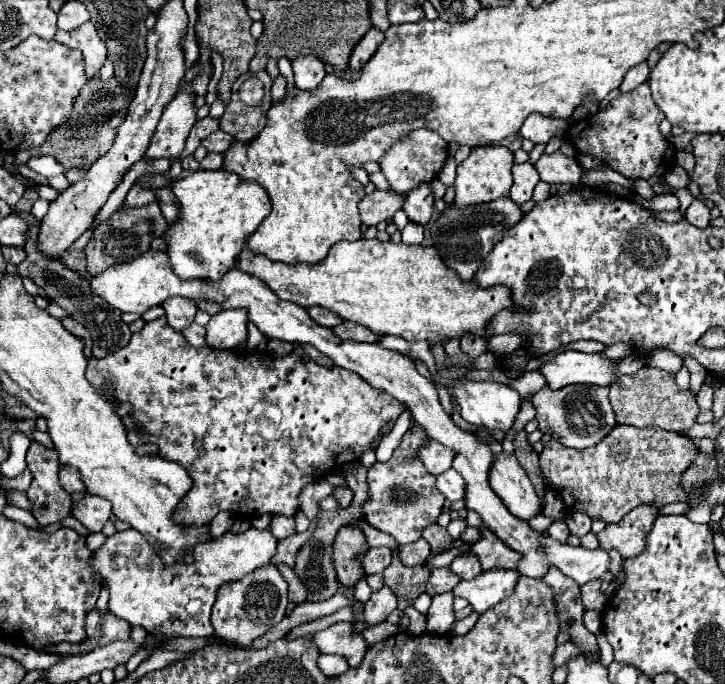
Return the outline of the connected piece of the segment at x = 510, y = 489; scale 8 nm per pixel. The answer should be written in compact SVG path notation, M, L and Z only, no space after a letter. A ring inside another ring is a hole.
M500 453L494 457L490 485L518 519L530 521L542 513L542 501L514 455Z

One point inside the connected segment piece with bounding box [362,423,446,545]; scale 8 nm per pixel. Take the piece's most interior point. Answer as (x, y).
(403, 499)

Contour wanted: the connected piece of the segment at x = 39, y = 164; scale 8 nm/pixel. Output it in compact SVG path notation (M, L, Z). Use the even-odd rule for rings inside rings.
M34 157L34 159L28 159L26 163L34 173L50 179L50 177L56 177L62 173L62 165L58 161L54 161L54 157Z

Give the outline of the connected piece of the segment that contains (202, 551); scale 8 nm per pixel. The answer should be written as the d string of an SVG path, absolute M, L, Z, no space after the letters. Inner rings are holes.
M136 529L116 531L106 539L106 543L92 553L92 575L100 577L100 583L108 587L110 601L108 609L116 617L128 621L130 625L142 625L148 633L164 635L164 637L208 637L212 635L210 611L216 599L216 591L226 581L242 579L244 575L252 573L254 569L268 565L272 555L276 553L276 537L264 529L248 529L240 535L224 533L222 537L206 543L194 545L194 561L190 565L166 565L160 557L156 557L154 547L138 533Z

